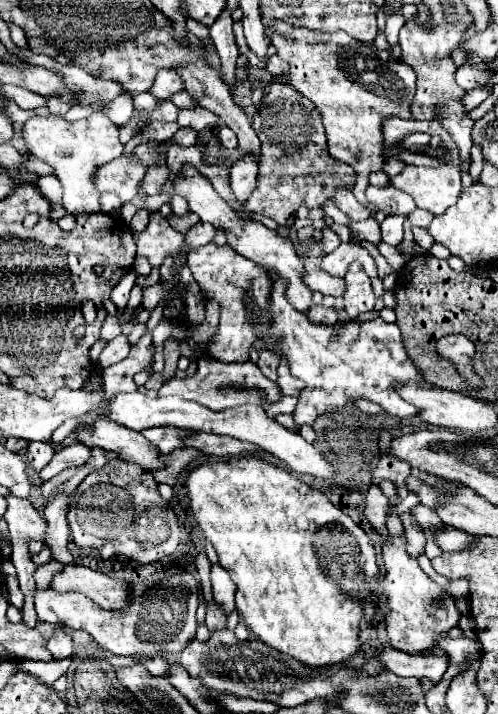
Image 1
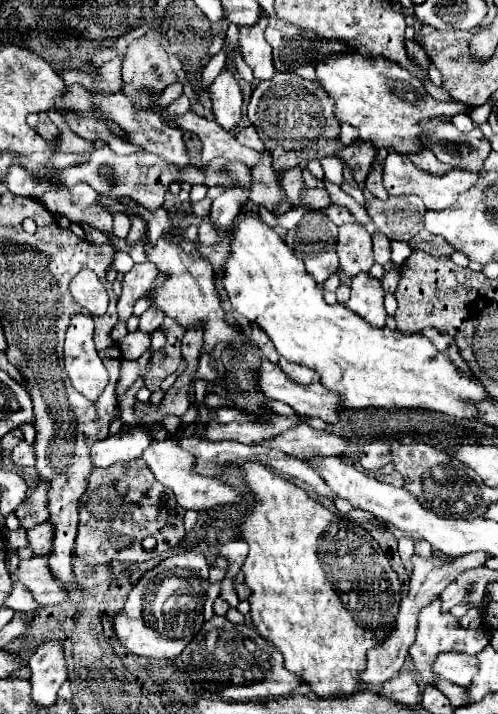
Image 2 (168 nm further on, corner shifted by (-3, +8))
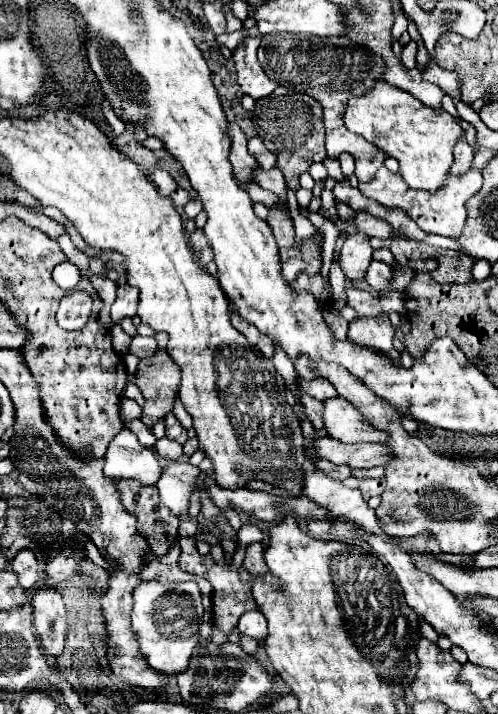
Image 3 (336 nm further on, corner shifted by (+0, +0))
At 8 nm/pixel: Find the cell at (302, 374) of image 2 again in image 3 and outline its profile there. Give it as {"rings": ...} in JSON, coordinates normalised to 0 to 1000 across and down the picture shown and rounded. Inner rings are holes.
{"rings":[[[602,529],[602,541],[606,541],[622,555],[631,555],[635,560],[659,560],[659,557],[679,555],[675,543],[671,543],[655,529],[639,529],[639,532],[606,532],[606,529]]]}

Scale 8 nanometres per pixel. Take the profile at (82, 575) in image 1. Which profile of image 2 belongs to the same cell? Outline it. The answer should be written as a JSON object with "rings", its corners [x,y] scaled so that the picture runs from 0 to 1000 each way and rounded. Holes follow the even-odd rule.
{"rings":[[[98,779],[42,784],[42,790],[38,790],[30,807],[22,807],[22,812],[46,815],[82,849],[131,843],[147,829],[163,829],[163,821],[155,818],[155,812],[122,815],[106,807],[102,793],[98,793]]]}

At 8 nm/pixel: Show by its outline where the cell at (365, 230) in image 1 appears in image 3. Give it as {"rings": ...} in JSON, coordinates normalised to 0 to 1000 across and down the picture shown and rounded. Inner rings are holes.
{"rings":[[[751,364],[735,381],[735,395],[751,409],[775,409],[783,403],[787,387],[791,387],[787,373]]]}

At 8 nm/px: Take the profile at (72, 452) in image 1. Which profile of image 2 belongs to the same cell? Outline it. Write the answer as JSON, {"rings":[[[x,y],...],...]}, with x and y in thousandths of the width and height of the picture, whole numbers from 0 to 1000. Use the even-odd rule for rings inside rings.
{"rings":[[[271,599],[259,605],[235,605],[231,611],[199,616],[183,625],[187,650],[215,655],[231,647],[279,641],[287,630],[299,625],[299,616],[303,611],[287,599]]]}

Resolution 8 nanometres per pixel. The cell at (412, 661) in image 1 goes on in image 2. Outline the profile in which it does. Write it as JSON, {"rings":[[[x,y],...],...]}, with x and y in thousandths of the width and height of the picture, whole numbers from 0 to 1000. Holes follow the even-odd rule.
{"rings":[[[894,913],[882,916],[869,927],[869,944],[882,950],[894,950],[902,955],[914,955],[918,961],[938,961],[958,941],[958,922],[942,916],[918,916],[918,913]]]}

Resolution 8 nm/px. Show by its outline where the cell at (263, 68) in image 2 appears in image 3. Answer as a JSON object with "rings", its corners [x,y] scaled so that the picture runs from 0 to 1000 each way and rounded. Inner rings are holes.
{"rings":[[[490,53],[490,59],[470,70],[470,90],[474,90],[474,106],[478,106],[474,115],[486,132],[506,134],[510,140],[534,137],[558,123],[558,118],[542,112],[518,90],[518,81],[514,81],[518,64],[522,64],[522,53]]]}

